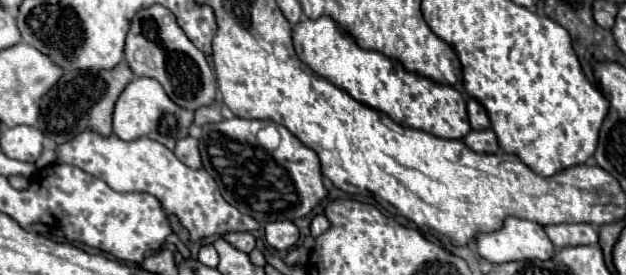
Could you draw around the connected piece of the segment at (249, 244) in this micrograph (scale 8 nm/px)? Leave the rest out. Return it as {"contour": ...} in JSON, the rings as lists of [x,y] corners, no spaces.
{"contour":[[[225,233],[223,239],[243,253],[251,253],[255,249],[255,237],[251,233]]]}

